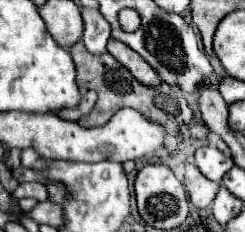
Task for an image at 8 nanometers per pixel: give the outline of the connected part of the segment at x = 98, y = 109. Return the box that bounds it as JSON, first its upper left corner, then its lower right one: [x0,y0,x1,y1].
[69,40,187,128]

